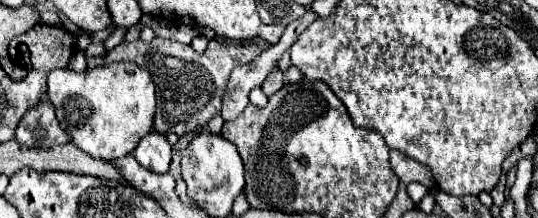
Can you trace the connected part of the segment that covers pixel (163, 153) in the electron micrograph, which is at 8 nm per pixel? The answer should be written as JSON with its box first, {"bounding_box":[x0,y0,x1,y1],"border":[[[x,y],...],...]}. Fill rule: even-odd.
{"bounding_box":[133,131,171,173],"border":[[[151,131],[141,139],[141,143],[135,147],[133,157],[145,167],[155,173],[167,173],[171,163],[171,145],[165,139],[165,135]]]}

